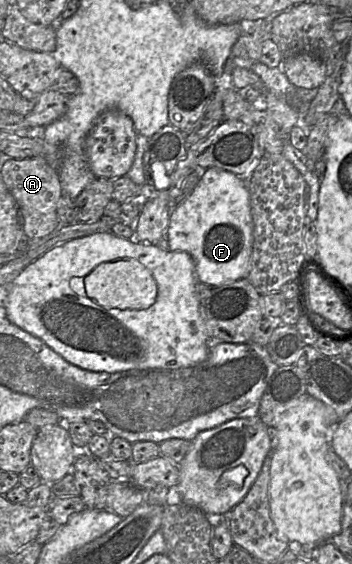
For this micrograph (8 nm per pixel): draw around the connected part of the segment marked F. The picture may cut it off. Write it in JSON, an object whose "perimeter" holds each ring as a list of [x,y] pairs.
{"perimeter":[[[207,168],[193,192],[184,202],[172,209],[166,239],[170,251],[186,252],[191,256],[198,282],[217,287],[246,279],[252,255],[253,218],[250,194],[244,179],[229,171]]]}

